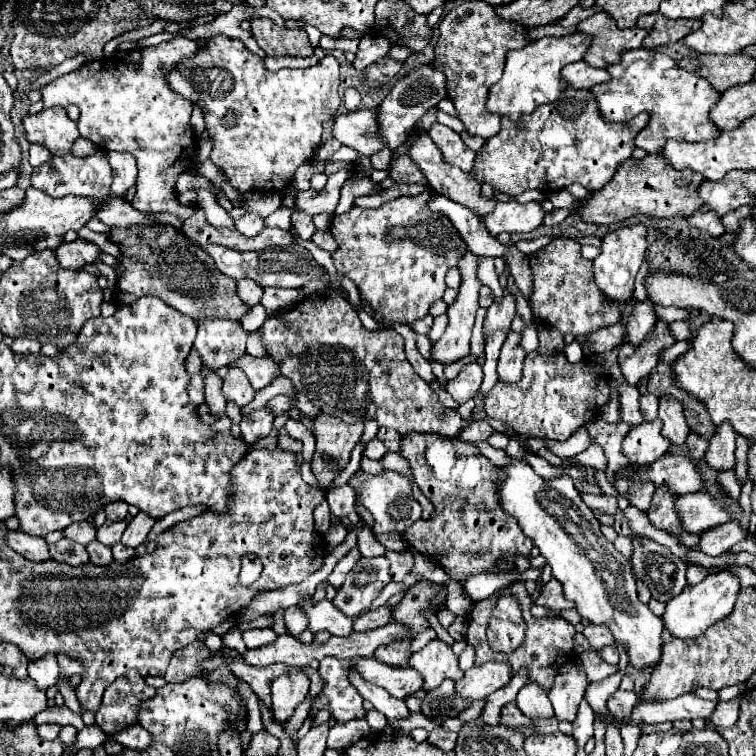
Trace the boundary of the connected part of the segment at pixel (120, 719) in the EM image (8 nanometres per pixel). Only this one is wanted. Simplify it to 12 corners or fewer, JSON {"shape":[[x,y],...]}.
{"shape":[[141,675],[107,687],[95,721],[105,733],[137,725],[153,695]]}

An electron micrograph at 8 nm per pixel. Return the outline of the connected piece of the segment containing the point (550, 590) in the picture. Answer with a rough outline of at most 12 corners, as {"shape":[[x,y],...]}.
{"shape":[[557,579],[543,585],[537,605],[563,611],[573,609],[573,601],[567,601]]}

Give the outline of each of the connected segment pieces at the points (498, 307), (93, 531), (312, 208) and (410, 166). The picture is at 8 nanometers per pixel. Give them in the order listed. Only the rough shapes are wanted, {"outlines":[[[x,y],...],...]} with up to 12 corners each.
{"outlines":[[[505,289],[501,303],[487,309],[483,337],[509,331],[515,299]],[[89,521],[73,523],[63,529],[71,541],[89,545],[97,527]],[[347,169],[331,175],[323,191],[297,191],[293,207],[311,217],[333,213]],[[409,155],[391,161],[389,177],[397,183],[425,183]]]}

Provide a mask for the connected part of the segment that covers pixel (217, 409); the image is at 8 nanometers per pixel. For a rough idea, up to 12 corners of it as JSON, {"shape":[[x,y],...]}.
{"shape":[[205,371],[205,403],[217,421],[225,415],[223,381]]}

